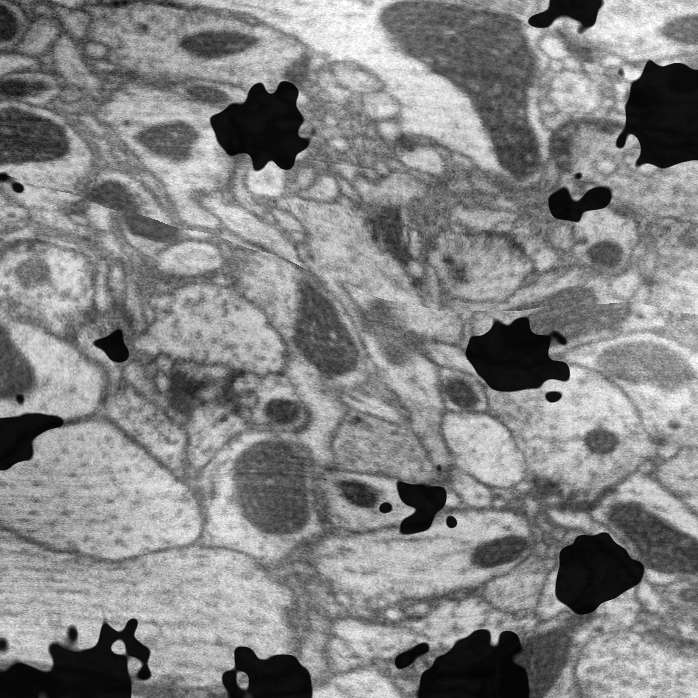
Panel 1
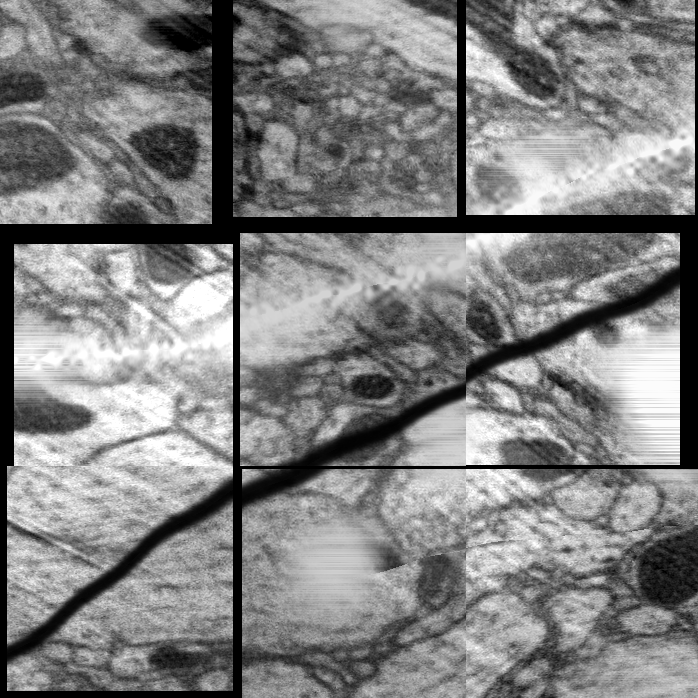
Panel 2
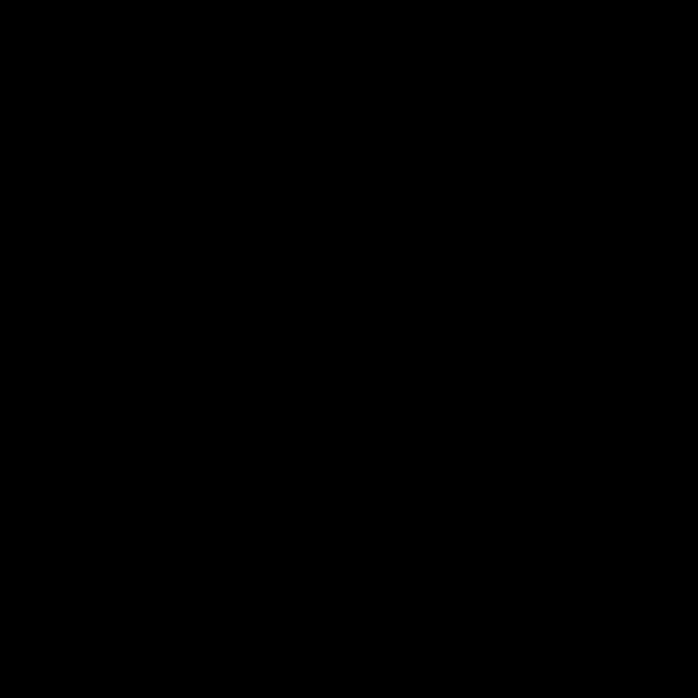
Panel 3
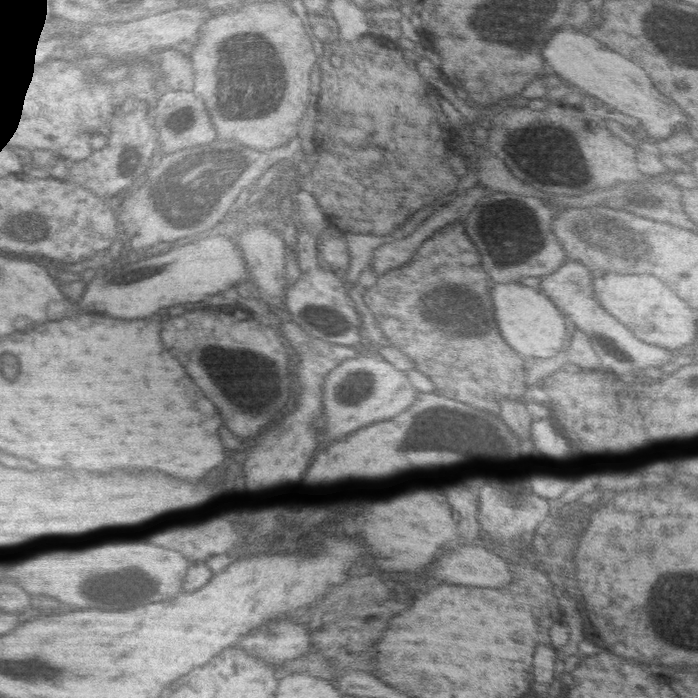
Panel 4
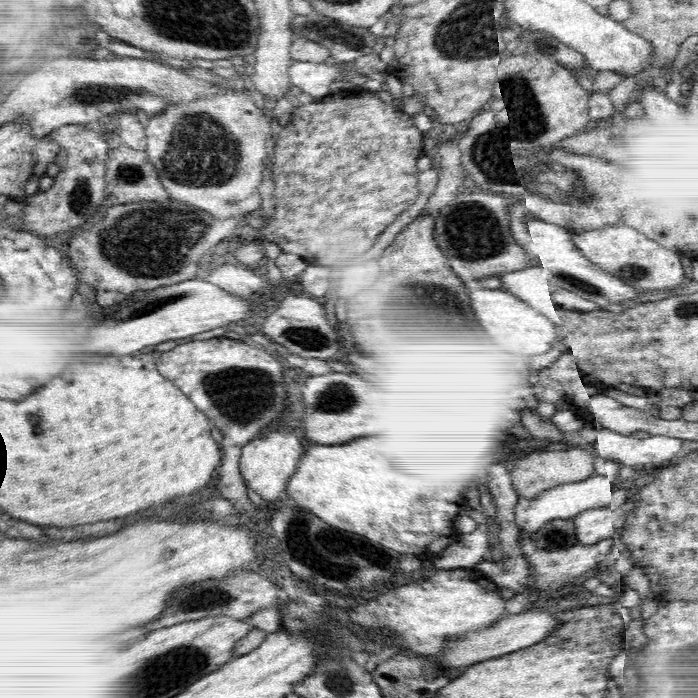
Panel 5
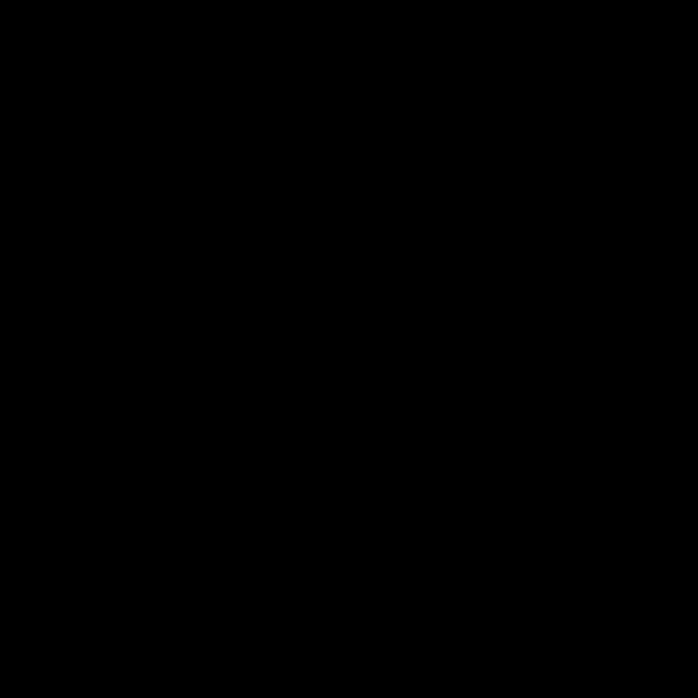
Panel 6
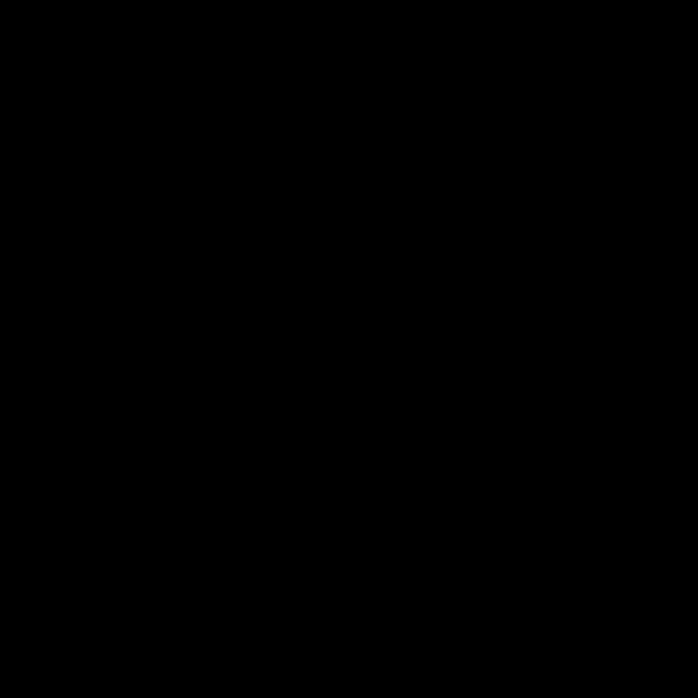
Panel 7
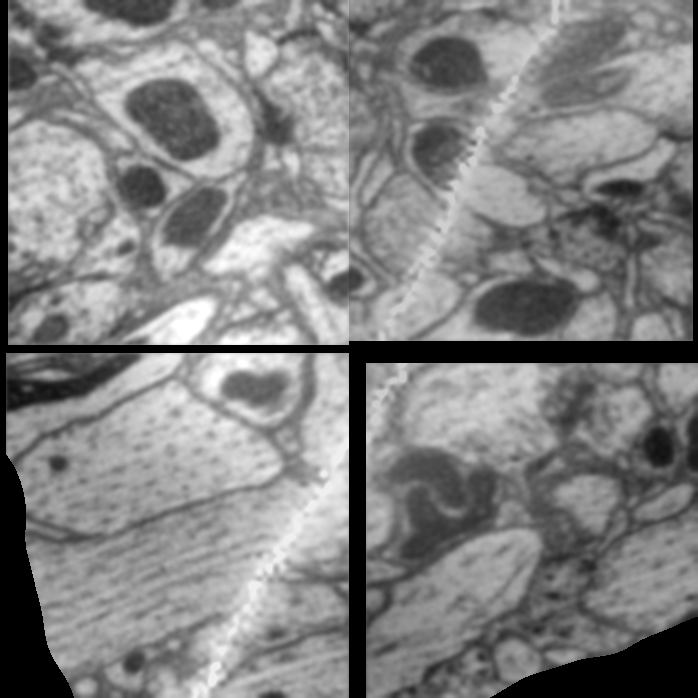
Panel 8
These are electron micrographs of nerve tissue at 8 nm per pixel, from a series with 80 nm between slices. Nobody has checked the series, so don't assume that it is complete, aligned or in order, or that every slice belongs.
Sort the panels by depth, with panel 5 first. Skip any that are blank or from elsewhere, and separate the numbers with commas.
5, 4, 8, 2, 1

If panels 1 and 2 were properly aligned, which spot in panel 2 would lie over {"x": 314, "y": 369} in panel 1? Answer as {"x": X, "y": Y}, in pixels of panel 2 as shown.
{"x": 384, "y": 338}

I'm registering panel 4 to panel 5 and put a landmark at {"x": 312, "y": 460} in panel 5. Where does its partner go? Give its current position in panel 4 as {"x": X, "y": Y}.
{"x": 313, "y": 466}

